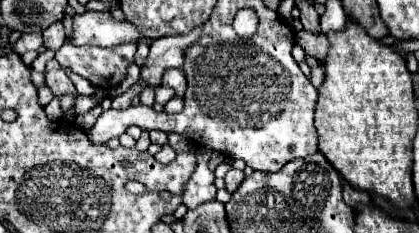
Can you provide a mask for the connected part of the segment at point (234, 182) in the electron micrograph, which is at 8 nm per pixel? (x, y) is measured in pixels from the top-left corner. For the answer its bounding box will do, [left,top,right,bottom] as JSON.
[224,168,244,192]

